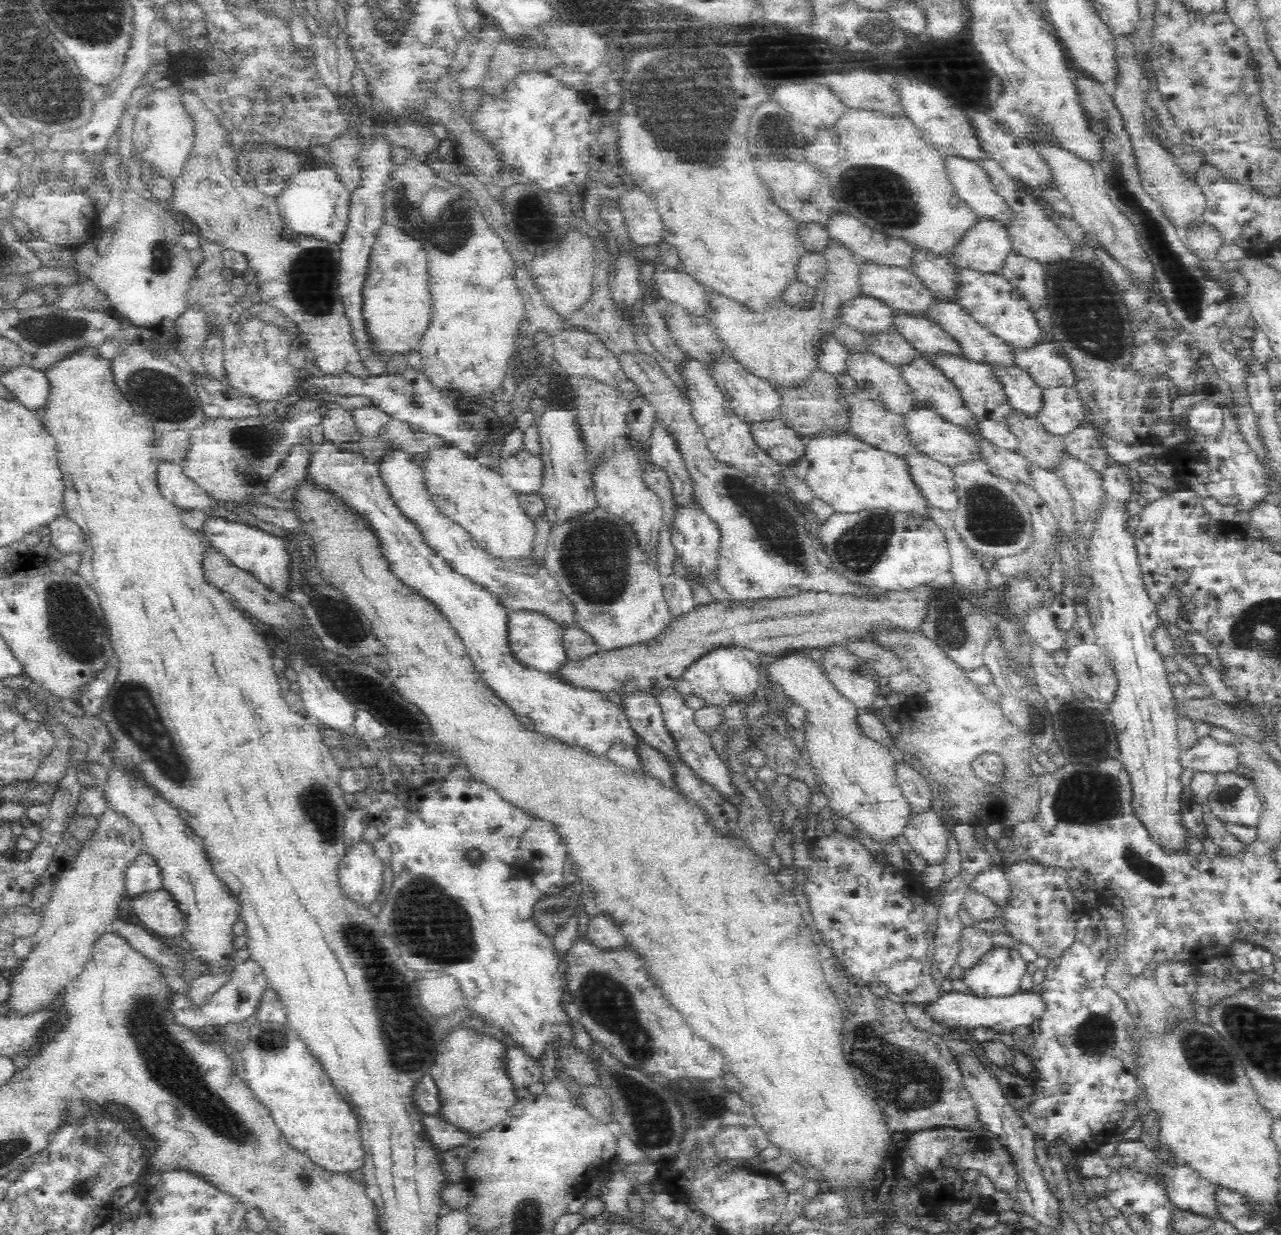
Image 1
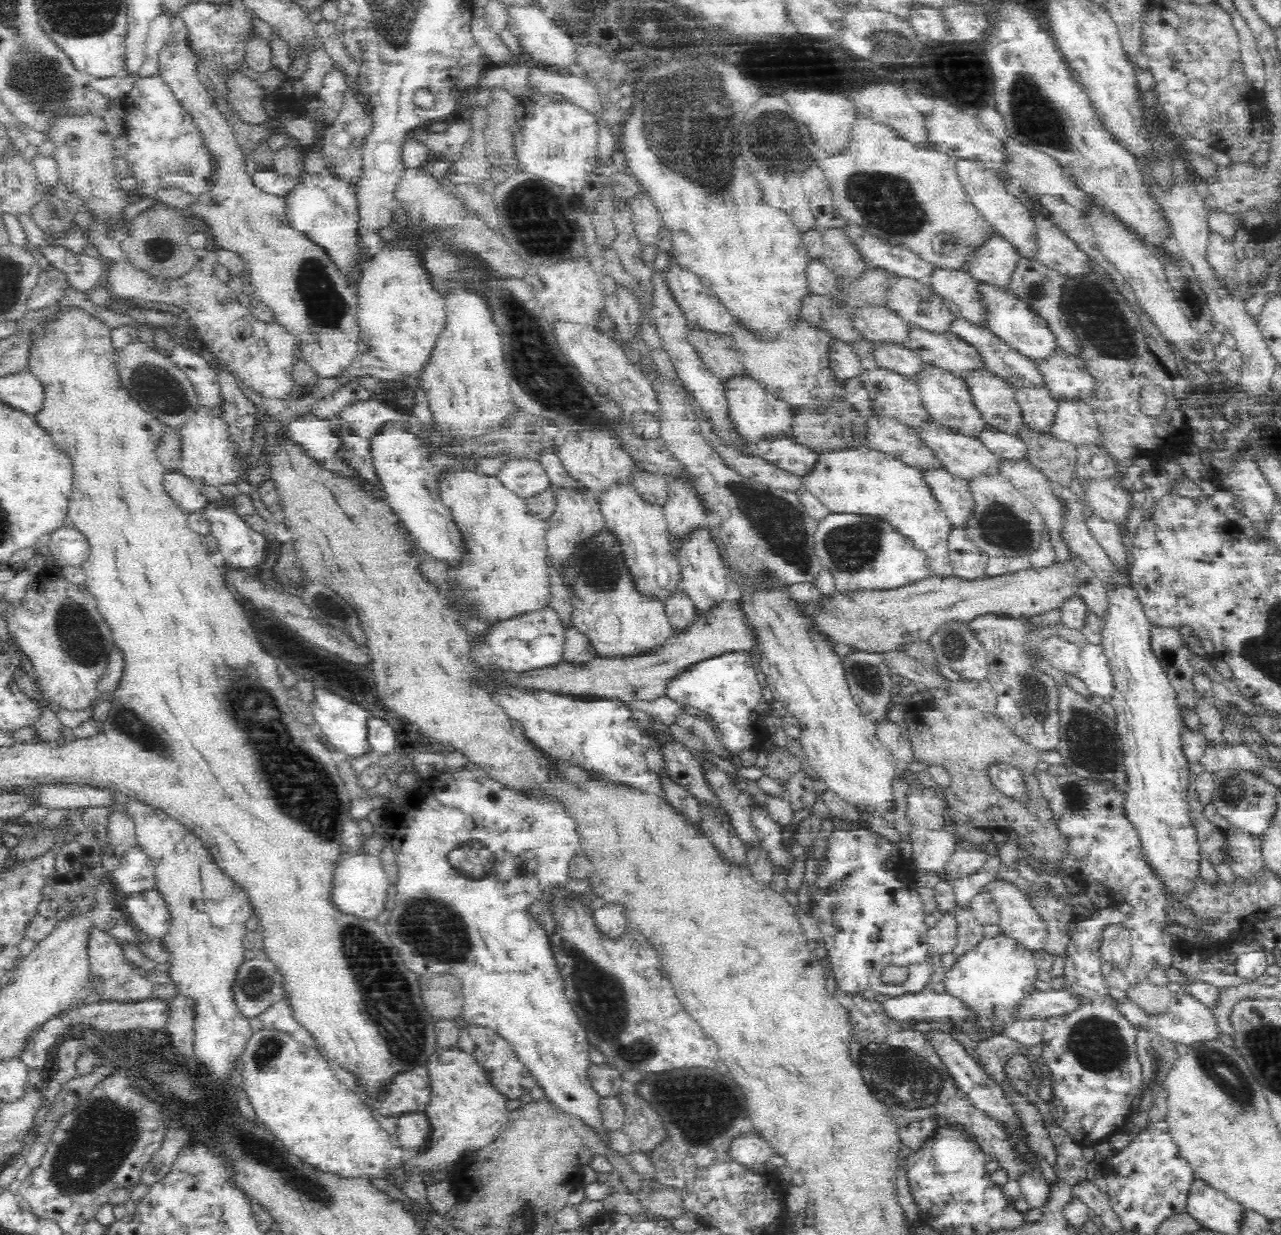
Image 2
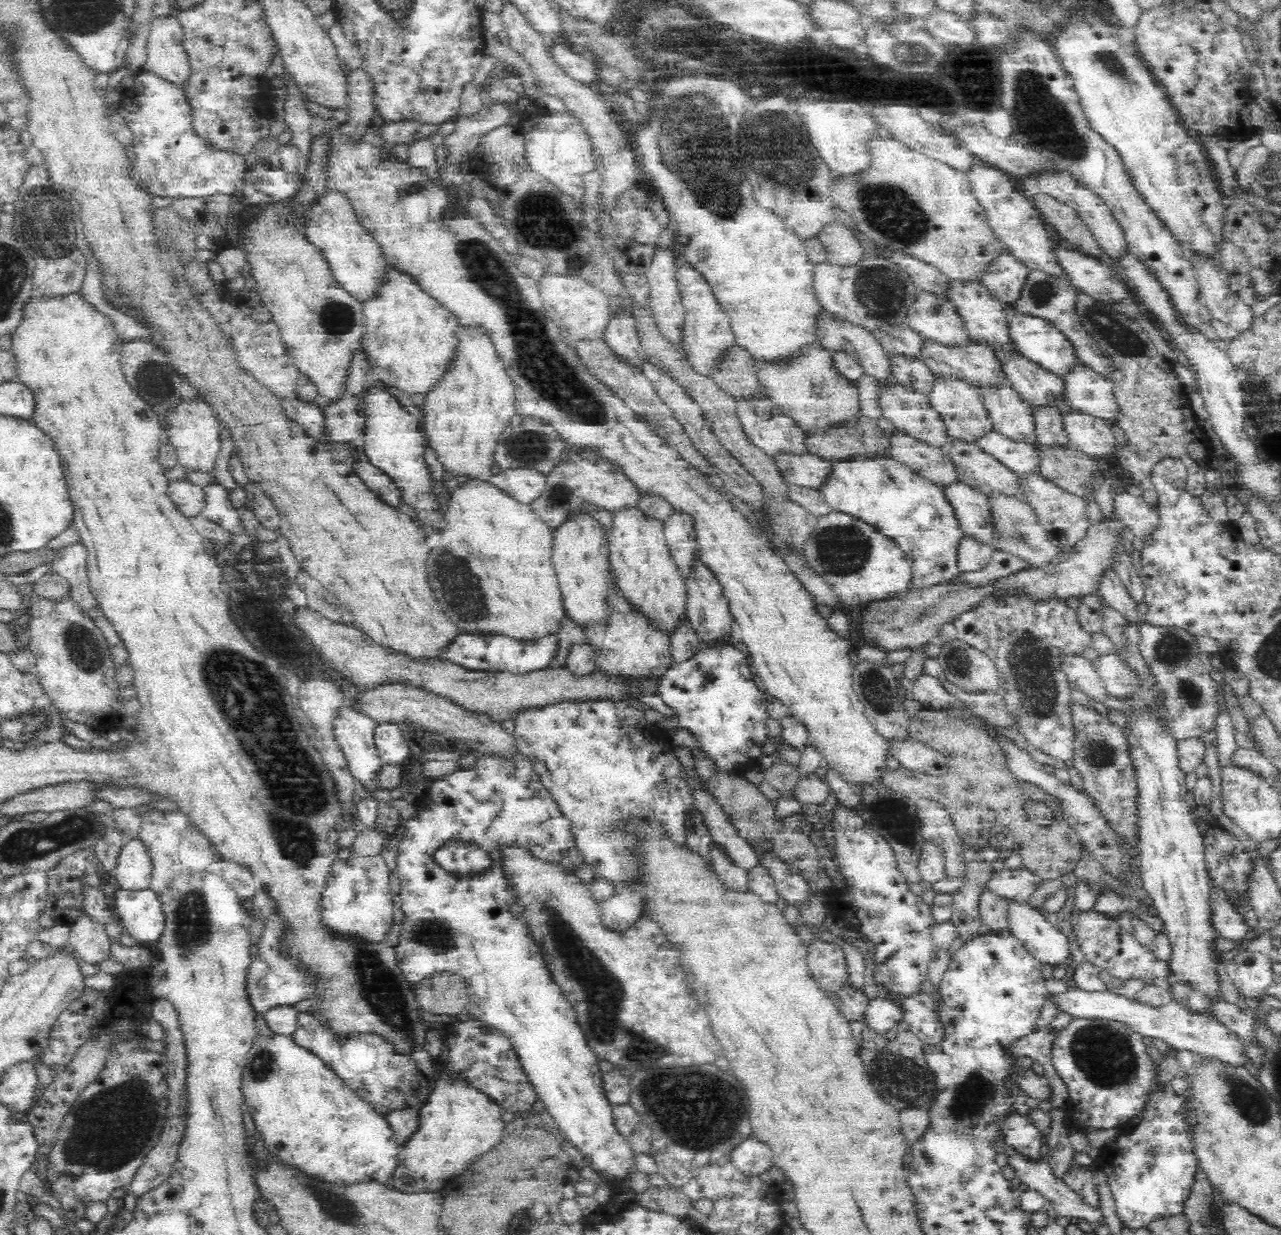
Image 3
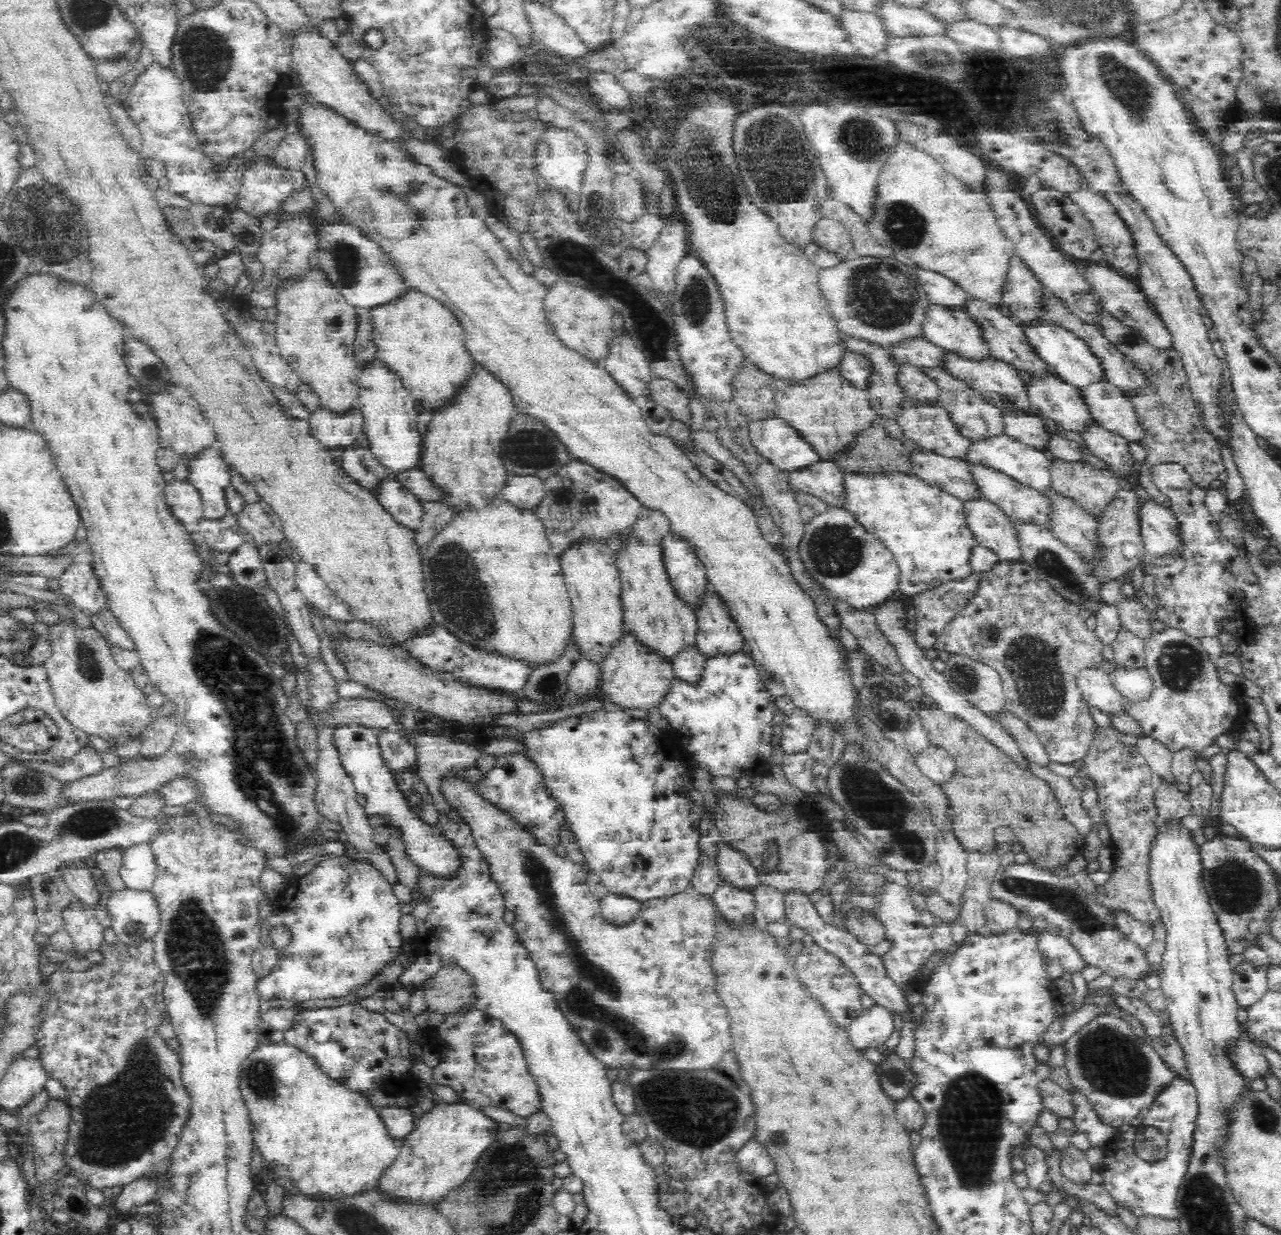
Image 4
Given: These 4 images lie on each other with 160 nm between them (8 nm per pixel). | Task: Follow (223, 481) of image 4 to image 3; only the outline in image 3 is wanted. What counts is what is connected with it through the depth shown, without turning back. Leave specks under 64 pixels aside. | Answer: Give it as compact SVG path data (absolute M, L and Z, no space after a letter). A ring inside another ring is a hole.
M217 482L204 487L204 494L205 505L201 510L201 516L220 526L232 539L236 536L248 536L240 522L240 514L237 514L237 509L233 508L229 499L228 489Z

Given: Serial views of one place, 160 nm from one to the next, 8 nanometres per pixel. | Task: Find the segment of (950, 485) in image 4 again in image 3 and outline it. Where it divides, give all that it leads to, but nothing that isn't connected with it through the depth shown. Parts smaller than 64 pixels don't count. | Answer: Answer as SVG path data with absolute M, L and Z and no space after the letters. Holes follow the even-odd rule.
M900 430L888 436L888 454L893 460L943 487L958 480L952 461L940 448L904 434Z

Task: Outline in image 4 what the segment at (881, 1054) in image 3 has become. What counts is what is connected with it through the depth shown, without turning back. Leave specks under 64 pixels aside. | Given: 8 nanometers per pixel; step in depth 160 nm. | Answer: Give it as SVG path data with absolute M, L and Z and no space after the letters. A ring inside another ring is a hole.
M887 1048L883 1055L884 1060L875 1066L882 1090L895 1102L910 1097L914 1086L918 1084L911 1063L900 1058L900 1054L896 1054L896 1049Z

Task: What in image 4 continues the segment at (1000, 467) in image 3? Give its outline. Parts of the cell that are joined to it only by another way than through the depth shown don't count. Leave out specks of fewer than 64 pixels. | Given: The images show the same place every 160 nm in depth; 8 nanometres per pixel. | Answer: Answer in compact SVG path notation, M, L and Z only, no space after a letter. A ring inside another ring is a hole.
M968 462L969 473L971 474L974 484L977 486L979 494L990 502L996 503L1010 520L1020 518L1021 520L1033 520L1035 524L1050 528L1048 525L1049 502L1045 496L1042 496L1038 490L1031 486L1022 484L1016 479L1000 473L1000 471L985 466L985 464L977 464L976 462Z

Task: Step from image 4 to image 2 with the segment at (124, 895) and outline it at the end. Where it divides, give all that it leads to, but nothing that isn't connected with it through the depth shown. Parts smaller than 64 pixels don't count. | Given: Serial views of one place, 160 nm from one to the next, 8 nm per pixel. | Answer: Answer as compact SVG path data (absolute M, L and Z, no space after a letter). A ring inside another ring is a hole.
M157 889L126 896L123 907L128 919L137 930L146 933L150 941L162 942L171 930L170 911Z

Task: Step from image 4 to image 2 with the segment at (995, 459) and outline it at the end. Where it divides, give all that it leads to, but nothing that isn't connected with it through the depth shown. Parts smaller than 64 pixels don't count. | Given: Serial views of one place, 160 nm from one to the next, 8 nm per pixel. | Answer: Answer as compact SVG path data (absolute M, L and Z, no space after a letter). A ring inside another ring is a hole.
M986 425L979 435L979 439L982 445L990 450L996 458L1026 459L1026 445L1020 437L1014 434L1006 434L990 425Z

